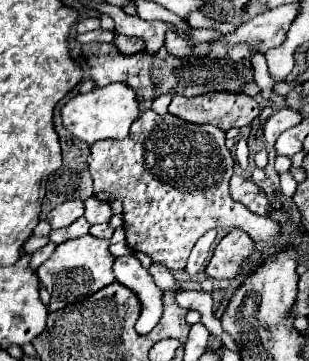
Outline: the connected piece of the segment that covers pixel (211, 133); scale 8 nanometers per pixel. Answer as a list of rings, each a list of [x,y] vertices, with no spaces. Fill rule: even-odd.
[[[146,111],[138,117],[138,133],[122,141],[106,139],[90,147],[88,169],[94,179],[94,197],[100,201],[122,201],[124,205],[124,229],[126,241],[132,251],[142,251],[152,257],[154,263],[160,263],[174,269],[184,269],[188,255],[194,243],[210,229],[216,227],[236,227],[246,231],[254,241],[274,239],[280,233],[280,227],[268,217],[254,215],[240,203],[236,203],[228,193],[228,181],[232,177],[234,159],[224,145],[224,131],[214,125],[194,125],[186,123],[170,113],[156,115]]]

